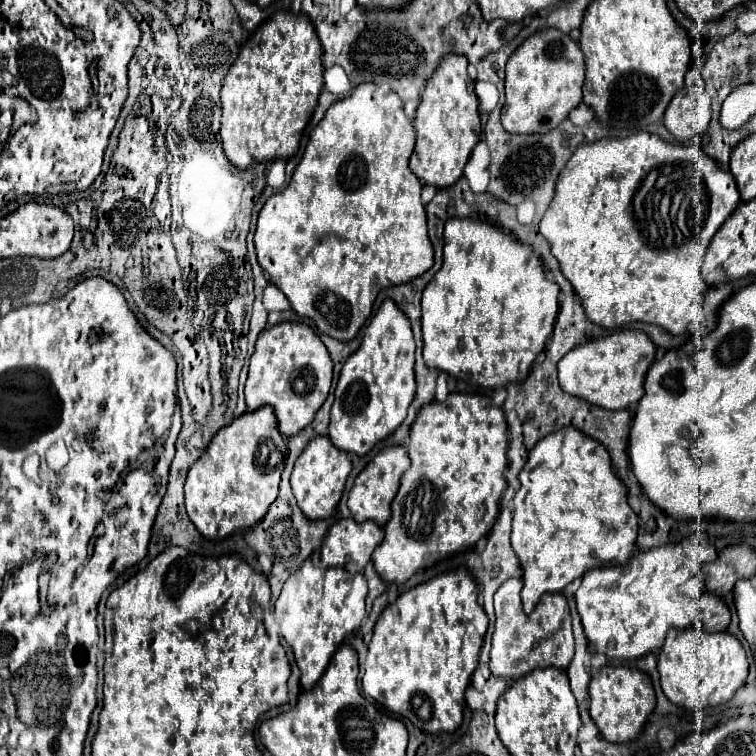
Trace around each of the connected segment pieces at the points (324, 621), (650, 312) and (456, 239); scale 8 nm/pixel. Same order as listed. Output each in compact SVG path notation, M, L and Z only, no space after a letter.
M307 559L301 569L289 575L275 603L275 619L281 627L281 635L293 649L295 661L301 669L303 689L311 689L321 679L337 645L341 645L341 641L365 621L365 597L367 579L363 573L329 575L329 569L323 567L321 561L315 563Z
M641 131L641 133L635 133L635 135L625 137L625 139L601 139L601 141L595 141L595 143L581 145L573 153L571 161L565 165L563 173L559 175L555 197L553 197L547 213L543 215L539 229L541 229L541 235L549 241L551 253L557 257L563 275L571 281L575 293L579 295L587 319L591 319L593 323L597 323L605 329L615 329L615 327L621 327L625 323L643 321L643 323L659 325L663 329L667 329L671 335L681 335L687 329L687 325L701 323L705 319L705 315L703 315L705 283L701 279L703 257L705 257L705 251L707 251L711 237L723 225L723 221L735 211L739 201L741 201L741 197L739 197L733 175L729 171L719 169L717 163L711 157L707 157L707 153L703 149L699 149L697 145L689 145L689 147L671 145L655 133Z
M453 217L453 219L449 219L445 223L443 267L435 273L435 277L423 289L423 297L421 297L421 321L423 321L423 343L425 343L423 359L425 359L427 367L445 371L451 377L473 381L473 383L477 383L481 387L489 387L489 389L495 389L495 387L501 387L501 385L507 385L507 383L519 381L519 379L523 381L527 371L531 369L533 359L543 351L543 347L547 345L547 339L549 339L549 335L553 331L553 323L555 323L557 313L559 313L557 297L559 297L559 285L553 283L553 281L551 283L547 281L545 271L543 271L543 263L541 263L541 259L537 259L533 255L533 249L529 245L523 245L519 239L515 239L513 235L507 235L501 227L495 227L487 219L471 219L471 217L459 219L459 217Z

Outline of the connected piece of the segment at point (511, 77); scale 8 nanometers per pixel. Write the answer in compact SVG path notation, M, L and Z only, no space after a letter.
M545 27L525 39L507 61L505 105L501 123L509 133L547 133L583 101L585 57L581 47L563 31Z

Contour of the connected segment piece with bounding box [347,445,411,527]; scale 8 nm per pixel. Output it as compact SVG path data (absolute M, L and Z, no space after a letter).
M391 445L391 447L383 447L369 463L367 467L357 475L355 479L355 485L351 487L349 491L349 509L355 517L355 521L367 521L367 519L373 519L377 525L385 525L391 517L391 501L399 489L399 479L401 475L409 469L411 465L411 459L407 455L407 449L401 447L401 445Z

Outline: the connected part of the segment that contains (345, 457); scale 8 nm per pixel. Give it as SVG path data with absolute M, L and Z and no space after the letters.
M317 435L315 439L311 439L305 451L295 461L295 469L291 475L291 487L293 487L293 495L297 499L299 509L309 519L327 519L335 511L343 495L349 473L351 473L349 453L339 451L325 435Z

